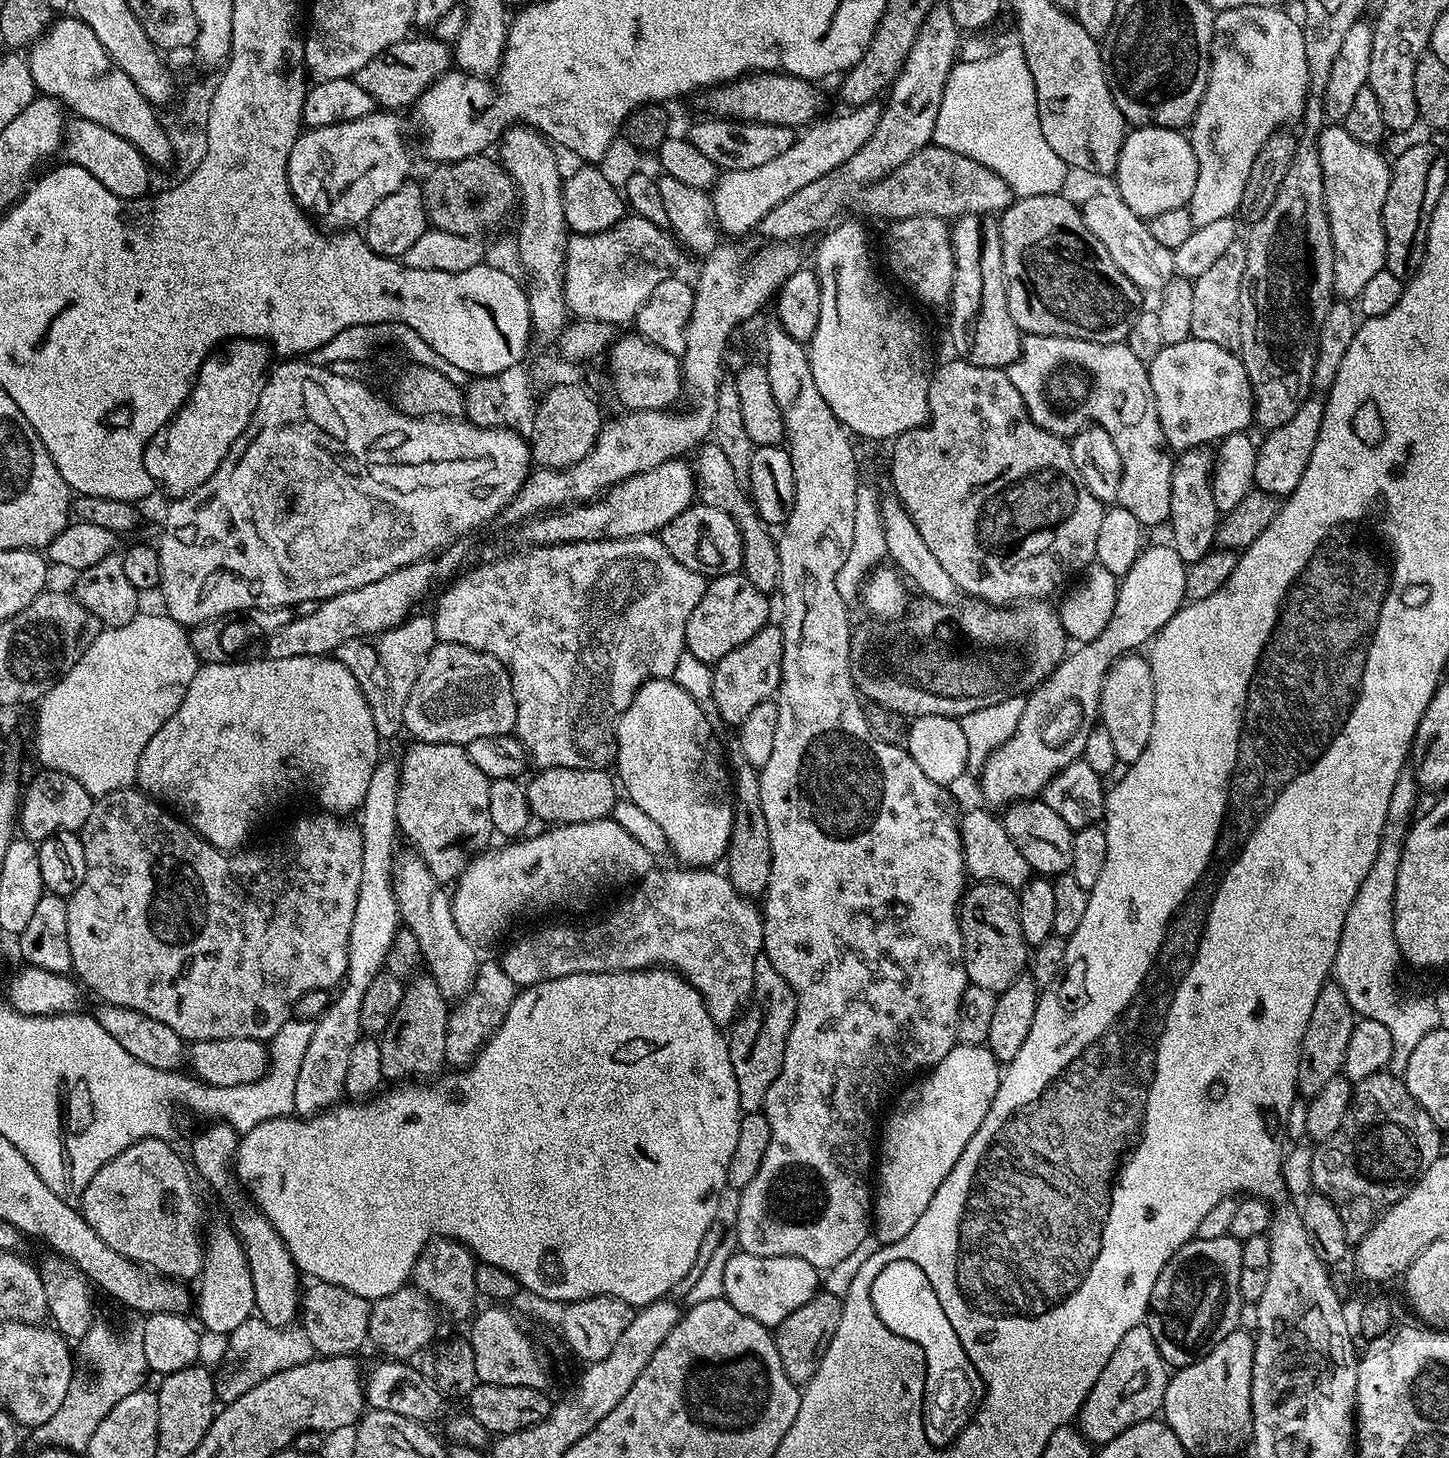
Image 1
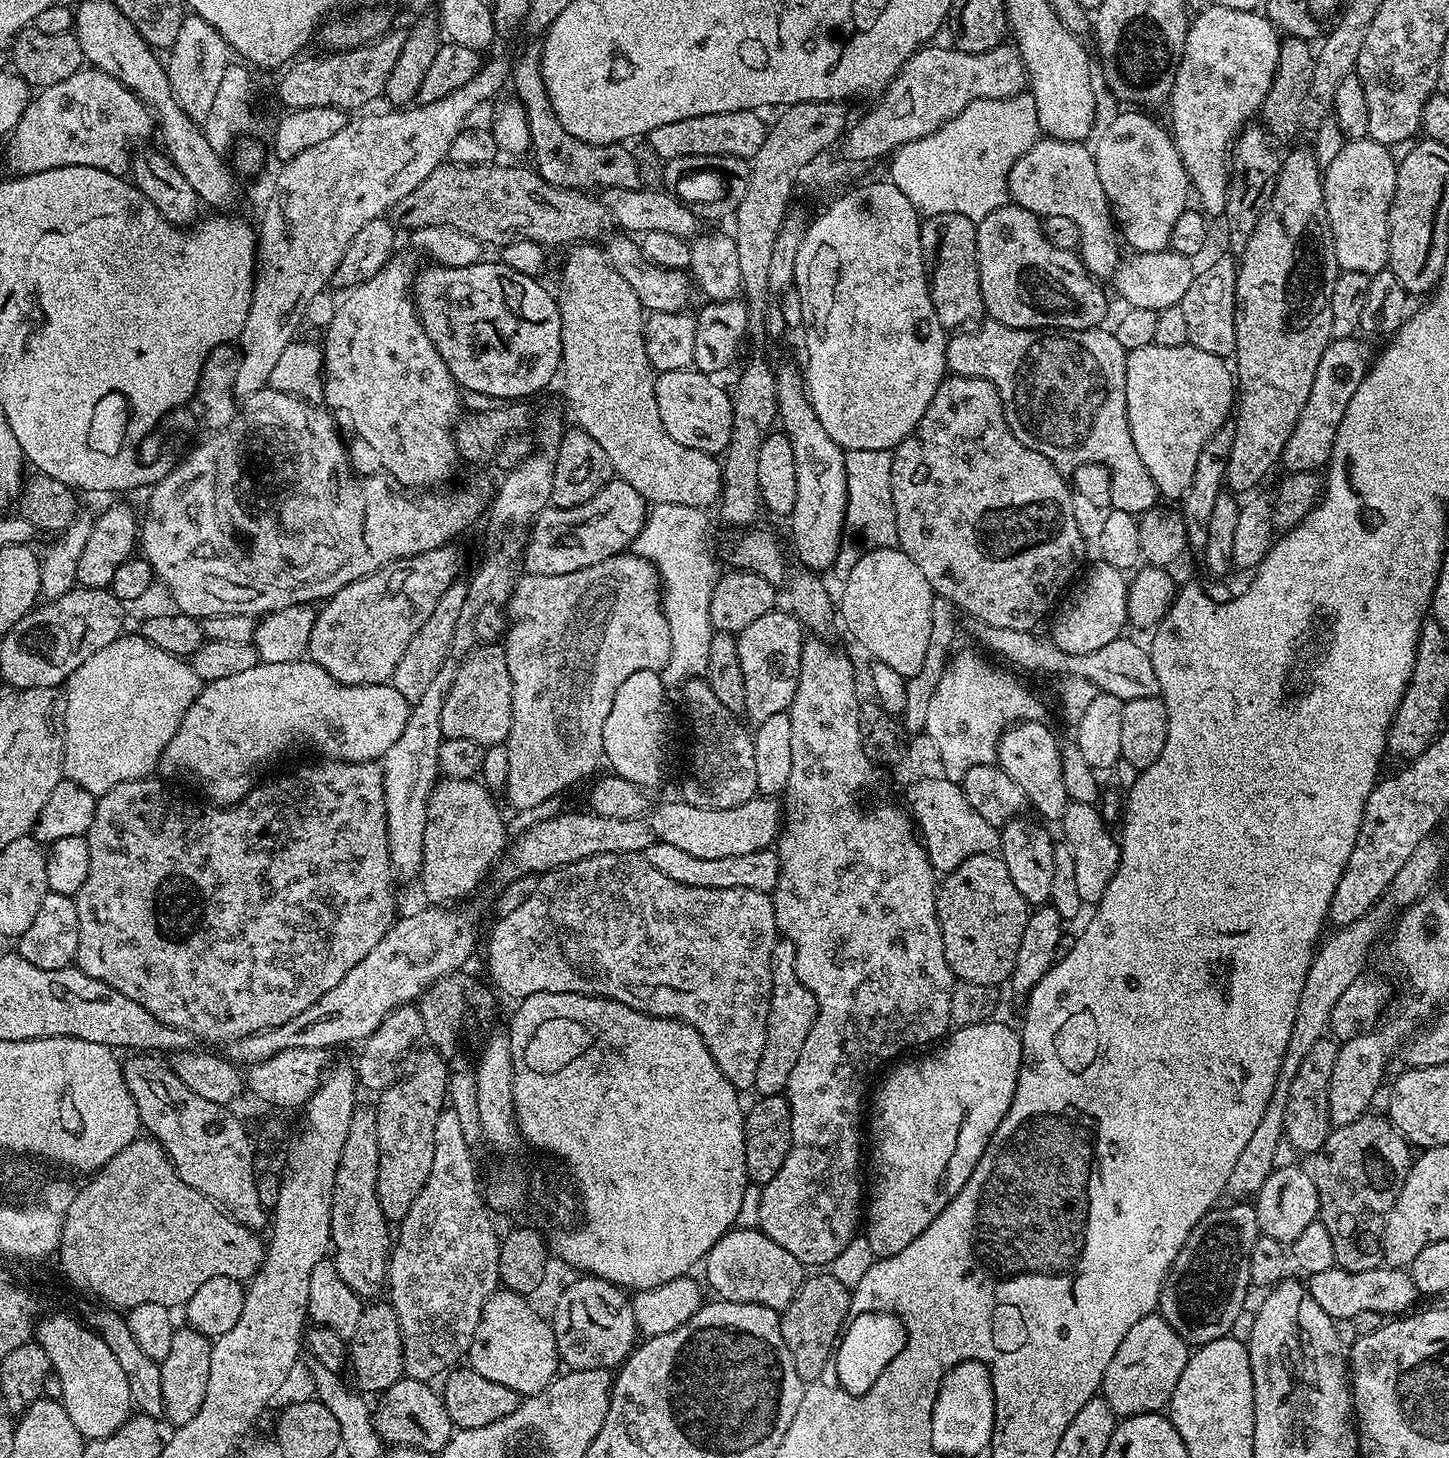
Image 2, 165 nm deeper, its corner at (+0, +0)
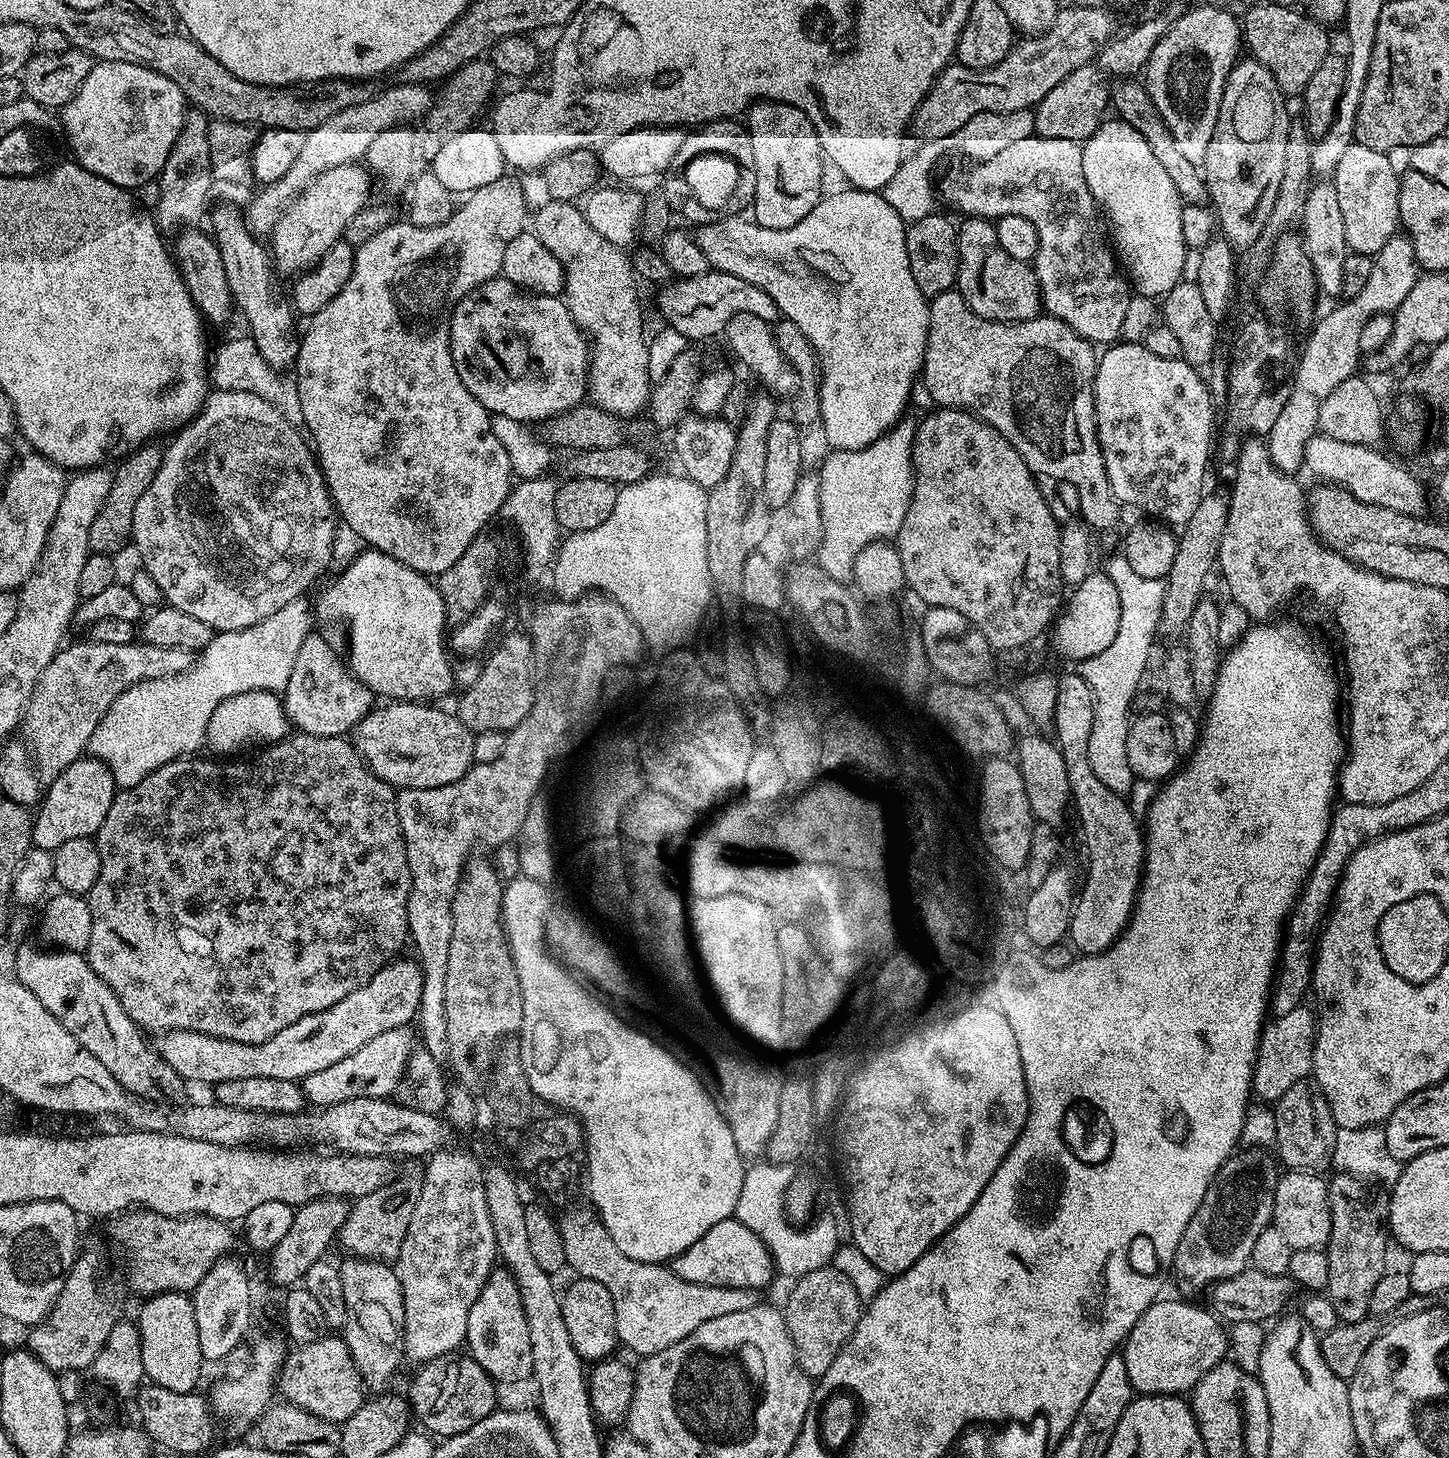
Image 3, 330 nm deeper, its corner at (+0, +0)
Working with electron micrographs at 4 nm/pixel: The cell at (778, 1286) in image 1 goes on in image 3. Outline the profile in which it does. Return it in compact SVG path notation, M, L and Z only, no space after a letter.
M735 1218L717 1220L690 1250L686 1250L671 1261L671 1270L686 1282L698 1282L702 1286L730 1286L731 1288L751 1288L761 1290L772 1280L774 1265L762 1238L748 1230Z

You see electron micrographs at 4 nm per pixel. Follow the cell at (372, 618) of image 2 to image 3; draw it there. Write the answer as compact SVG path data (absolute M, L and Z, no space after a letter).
M309 634L307 638L302 642L302 646L298 649L298 658L294 658L294 670L290 670L290 682L286 685L282 693L282 699L284 701L284 713L288 716L289 725L297 733L306 736L343 736L347 737L349 733L355 729L356 725L360 723L362 717L367 716L374 707L374 693L367 688L364 683L360 681L353 673L352 669L348 667L347 663L335 652L334 649L328 645L328 640L324 636L316 636L317 634Z

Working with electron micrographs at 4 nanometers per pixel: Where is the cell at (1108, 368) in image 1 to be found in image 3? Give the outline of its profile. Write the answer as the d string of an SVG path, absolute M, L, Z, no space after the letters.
M953 290L951 292L943 292L937 296L931 297L929 303L929 334L926 338L925 346L925 356L924 365L922 369L922 383L925 388L928 389L930 394L933 395L933 402L936 406L942 408L963 408L965 410L971 410L975 415L979 416L981 420L985 420L989 426L994 430L998 430L998 434L1002 434L1002 438L1006 438L1010 442L1010 446L1014 446L1014 450L1018 450L1018 454L1028 463L1029 468L1032 469L1033 473L1037 477L1043 478L1043 476L1049 476L1052 480L1065 480L1068 484L1073 484L1076 487L1076 492L1080 495L1080 512L1082 515L1083 523L1091 526L1093 529L1099 530L1099 528L1112 528L1120 520L1120 511L1122 511L1122 505L1119 500L1117 500L1116 495L1112 492L1112 486L1110 484L1110 478L1106 472L1106 466L1104 465L1104 451L1100 448L1100 437L1096 434L1096 365L1098 363L1098 352L1094 345L1089 340L1084 340L1083 337L1079 335L1069 324L1056 319L1054 316L1049 316L1047 314L1041 314L1036 316L1033 320L987 320L982 318L978 314L974 314L974 310L970 310L970 306L962 298L962 294L958 290Z

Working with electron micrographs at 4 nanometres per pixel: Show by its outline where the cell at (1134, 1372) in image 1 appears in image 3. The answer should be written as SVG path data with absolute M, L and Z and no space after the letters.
M1160 1298L1134 1322L1134 1330L1130 1330L1122 1345L1133 1393L1142 1396L1188 1394L1207 1372L1214 1370L1214 1366L1225 1363L1229 1333L1220 1317L1204 1308L1184 1300Z

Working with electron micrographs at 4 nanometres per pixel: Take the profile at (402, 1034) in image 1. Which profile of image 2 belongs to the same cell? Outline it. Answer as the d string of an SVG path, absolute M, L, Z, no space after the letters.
M427 1050L416 1060L416 1065L412 1068L412 1073L401 1075L389 1088L379 1093L378 1102L375 1101L376 1121L378 1122L378 1182L376 1183L376 1193L378 1194L378 1202L382 1206L382 1214L389 1222L399 1222L406 1218L406 1214L410 1210L410 1206L414 1206L414 1198L418 1198L418 1194L426 1186L426 1178L430 1178L430 1166L434 1163L434 1126L438 1126L438 1118L440 1113L445 1111L446 1101L448 1098L448 1060L441 1056L435 1050Z

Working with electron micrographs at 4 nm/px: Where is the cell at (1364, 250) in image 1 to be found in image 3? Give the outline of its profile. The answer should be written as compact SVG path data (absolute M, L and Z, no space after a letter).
M1352 143L1350 150L1342 154L1334 173L1334 183L1338 190L1338 203L1342 209L1342 223L1346 230L1346 242L1349 249L1360 252L1363 256L1374 257L1376 252L1382 250L1382 246L1397 235L1400 228L1400 211L1398 210L1398 198L1400 197L1401 173L1395 172L1390 166L1390 158L1387 152L1370 150L1370 146Z

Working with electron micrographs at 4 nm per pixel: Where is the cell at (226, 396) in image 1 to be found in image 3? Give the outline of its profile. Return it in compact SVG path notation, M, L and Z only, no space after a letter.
M360 162L334 166L308 181L306 190L302 190L302 194L295 196L285 206L283 212L277 216L274 230L270 233L270 241L272 240L272 244L270 243L270 255L275 271L281 277L284 275L289 276L289 278L295 278L315 266L328 253L330 246L334 246L337 240L343 237L345 227L354 218L354 214L358 214L369 203L370 197L368 195L372 192L372 184L374 188L373 177L367 167Z

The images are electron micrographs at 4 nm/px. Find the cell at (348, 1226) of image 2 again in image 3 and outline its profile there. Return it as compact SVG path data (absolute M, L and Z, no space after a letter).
M359 1258L345 1259L345 1264L339 1265L342 1278L342 1294L346 1297L346 1322L342 1329L342 1338L358 1366L364 1379L364 1387L369 1393L380 1394L392 1380L392 1375L400 1368L400 1359L405 1359L404 1351L404 1295L402 1286L396 1277L395 1267L382 1260L361 1260Z

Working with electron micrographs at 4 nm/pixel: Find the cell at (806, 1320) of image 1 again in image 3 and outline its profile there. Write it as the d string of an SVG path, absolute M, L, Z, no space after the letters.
M833 1266L801 1276L791 1286L788 1301L782 1304L784 1324L798 1358L798 1366L809 1378L819 1378L837 1367L840 1351L856 1336L862 1315L862 1301L853 1283Z

